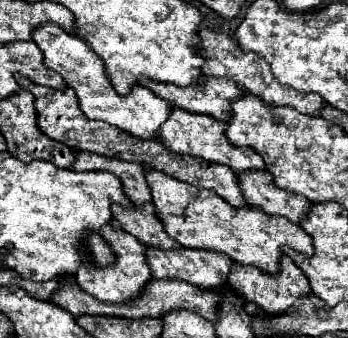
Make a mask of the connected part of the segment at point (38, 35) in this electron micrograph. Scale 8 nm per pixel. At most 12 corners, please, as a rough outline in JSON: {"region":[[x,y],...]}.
{"region":[[59,25],[33,41],[89,119],[159,139],[173,105],[135,85],[115,93],[101,57]]}

